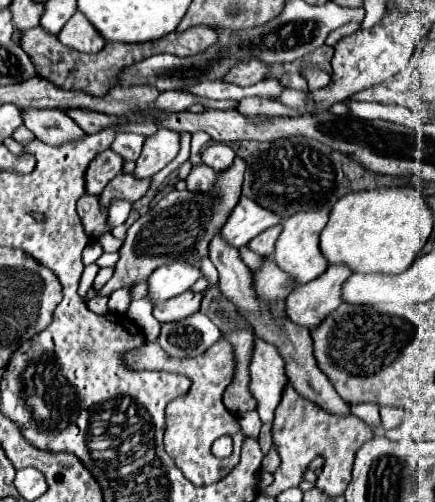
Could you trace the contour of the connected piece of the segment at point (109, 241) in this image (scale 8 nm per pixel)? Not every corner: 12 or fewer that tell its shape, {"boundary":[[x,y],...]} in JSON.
{"boundary":[[111,233],[101,235],[97,241],[103,251],[119,251],[121,239],[115,239]]}

